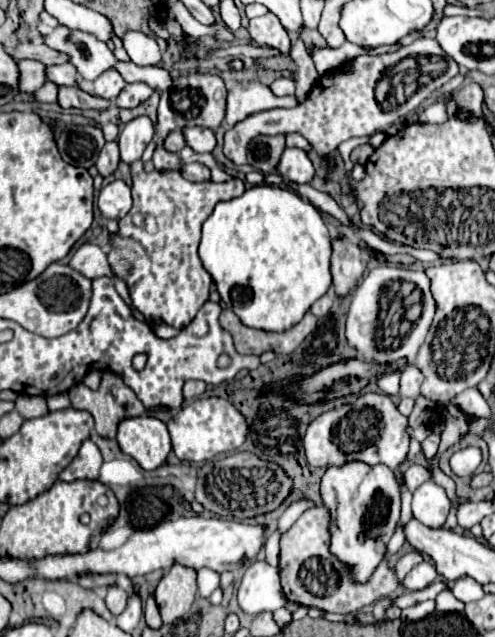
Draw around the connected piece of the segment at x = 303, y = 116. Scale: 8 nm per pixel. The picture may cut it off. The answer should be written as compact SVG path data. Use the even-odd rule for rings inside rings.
M420 37L410 45L400 45L398 51L392 53L382 53L382 55L358 55L348 69L334 69L322 77L318 77L316 85L312 87L312 91L308 93L306 101L300 103L294 109L268 109L268 111L260 111L260 113L252 113L248 115L244 121L236 123L230 131L224 133L224 155L236 163L236 165L244 165L246 163L246 145L250 139L258 137L258 135L288 135L288 133L302 133L310 145L314 147L314 151L320 157L332 155L338 145L350 137L370 137L378 131L386 131L390 125L394 125L400 117L408 115L410 111L414 111L424 99L428 99L440 85L444 85L448 79L452 79L458 73L458 65L454 59L450 59L442 47L438 45L438 41L434 37ZM404 57L442 57L448 63L448 69L436 77L432 83L428 83L426 87L420 87L420 91L416 91L404 105L402 109L392 109L392 111L384 111L380 107L380 103L374 97L374 89L376 83L380 81L380 77L384 75L384 71L392 65L396 65L400 59Z

